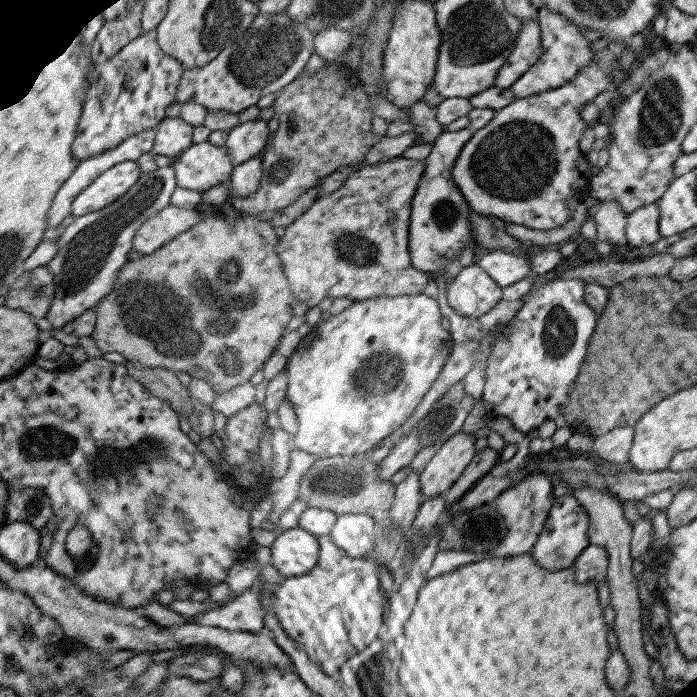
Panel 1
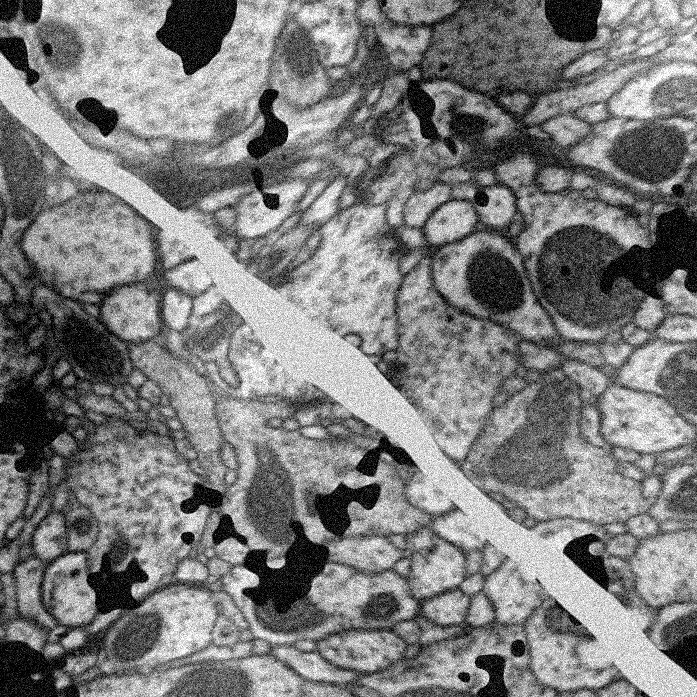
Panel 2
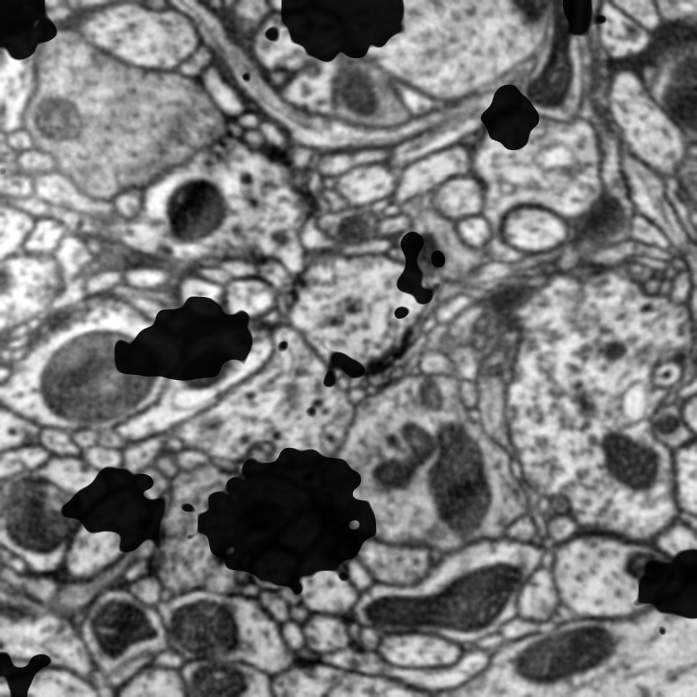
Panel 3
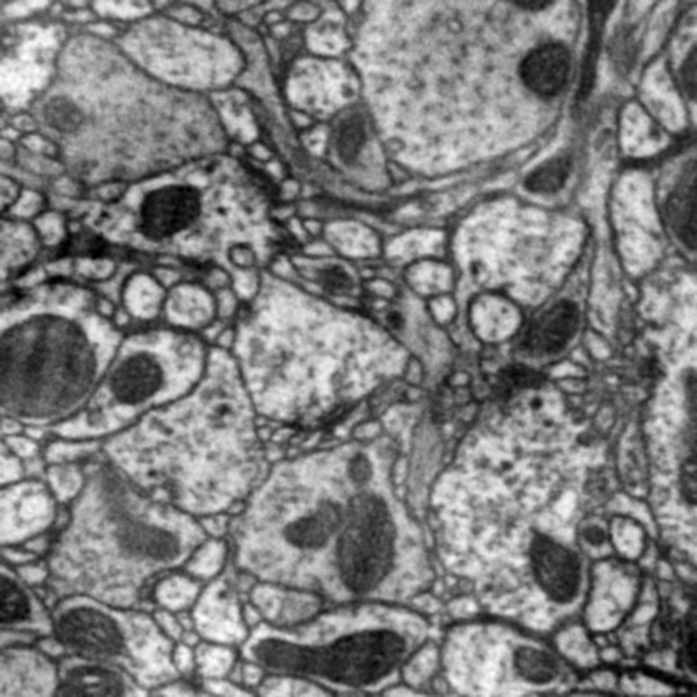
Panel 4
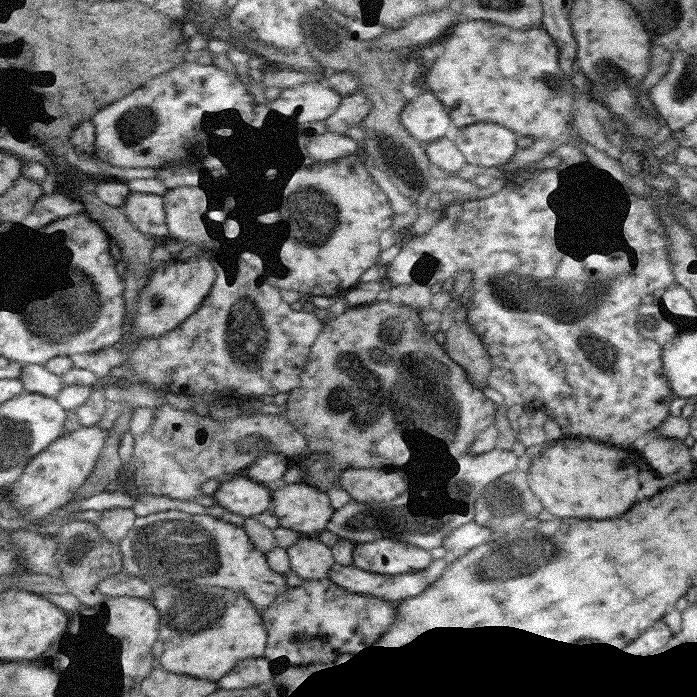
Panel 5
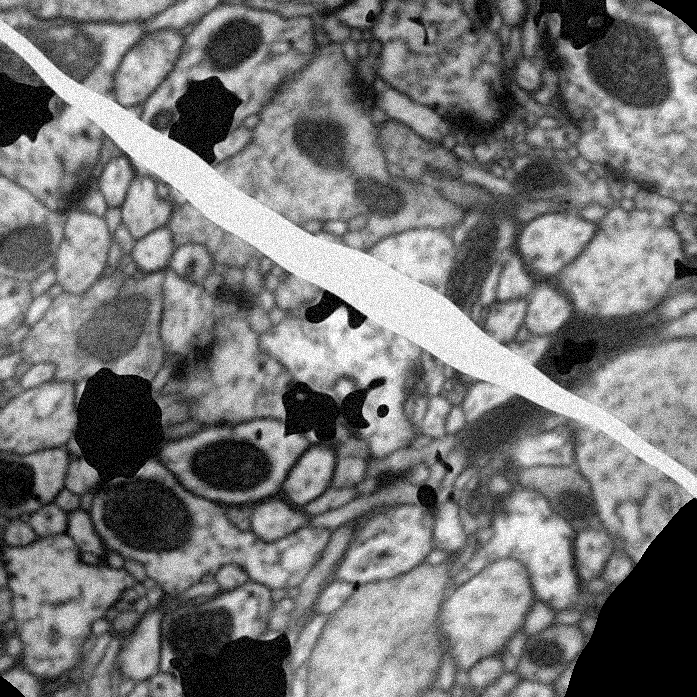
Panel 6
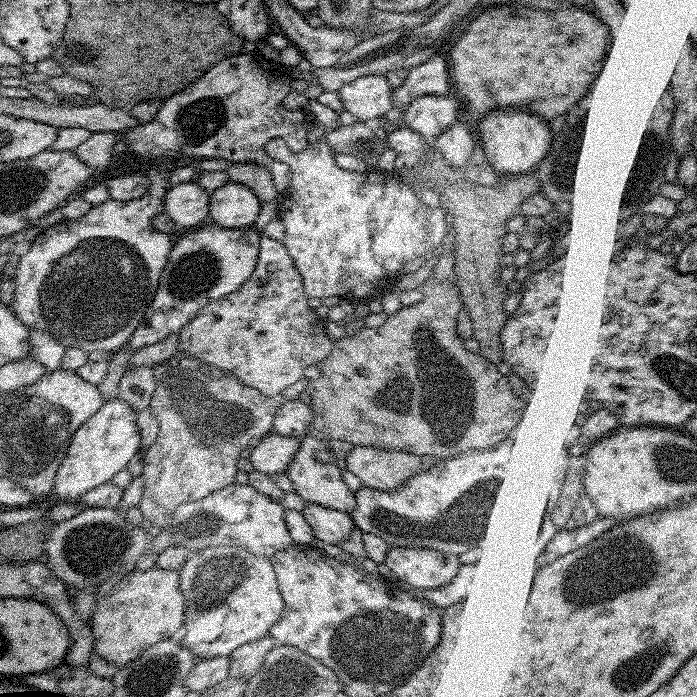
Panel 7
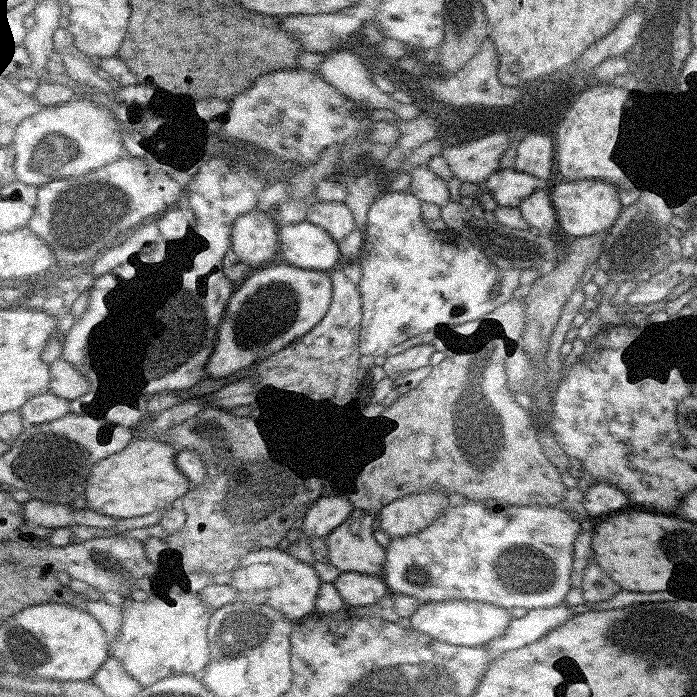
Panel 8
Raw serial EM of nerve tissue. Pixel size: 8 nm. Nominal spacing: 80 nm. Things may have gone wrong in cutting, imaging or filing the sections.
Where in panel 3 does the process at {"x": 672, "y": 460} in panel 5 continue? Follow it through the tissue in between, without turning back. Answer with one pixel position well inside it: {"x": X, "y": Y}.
{"x": 679, "y": 541}

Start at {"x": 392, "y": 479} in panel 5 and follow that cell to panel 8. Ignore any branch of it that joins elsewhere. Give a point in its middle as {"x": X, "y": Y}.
{"x": 412, "y": 512}

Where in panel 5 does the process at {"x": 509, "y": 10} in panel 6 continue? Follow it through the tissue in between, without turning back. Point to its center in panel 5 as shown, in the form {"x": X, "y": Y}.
{"x": 677, "y": 306}

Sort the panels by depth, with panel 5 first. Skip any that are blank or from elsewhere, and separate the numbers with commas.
5, 1, 3, 4, 7, 2, 8, 6

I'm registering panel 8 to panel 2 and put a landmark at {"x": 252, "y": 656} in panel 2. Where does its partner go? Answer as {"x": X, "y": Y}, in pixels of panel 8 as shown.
{"x": 581, "y": 614}

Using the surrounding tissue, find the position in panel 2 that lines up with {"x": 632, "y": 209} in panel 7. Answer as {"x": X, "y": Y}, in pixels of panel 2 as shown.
{"x": 94, "y": 375}

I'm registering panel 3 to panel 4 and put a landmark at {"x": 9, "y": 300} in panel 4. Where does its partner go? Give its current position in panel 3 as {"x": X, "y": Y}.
{"x": 51, "y": 325}

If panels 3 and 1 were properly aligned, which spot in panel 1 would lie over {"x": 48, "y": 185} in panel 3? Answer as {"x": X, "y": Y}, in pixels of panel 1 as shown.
{"x": 667, "y": 265}

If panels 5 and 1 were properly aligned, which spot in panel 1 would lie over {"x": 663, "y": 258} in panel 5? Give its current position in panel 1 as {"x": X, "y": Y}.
{"x": 62, "y": 581}

